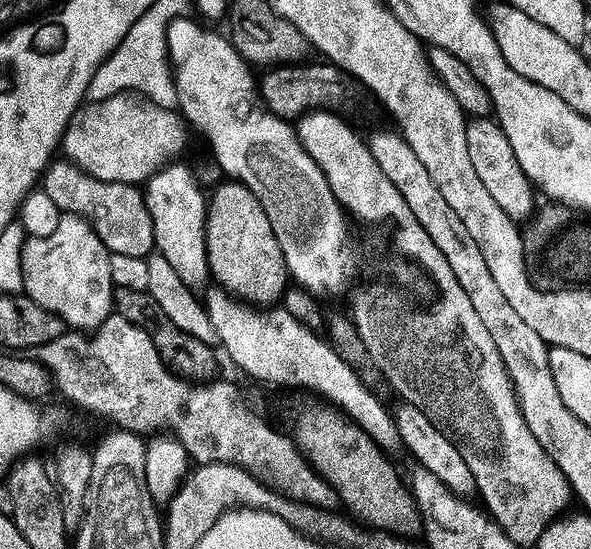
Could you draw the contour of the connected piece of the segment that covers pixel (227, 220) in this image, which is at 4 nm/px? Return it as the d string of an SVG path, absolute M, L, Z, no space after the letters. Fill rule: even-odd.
M223 180L209 196L205 223L205 251L211 280L230 295L256 307L268 307L279 302L286 289L290 274L285 263L285 256L279 250L275 234L269 224L260 201L250 189L239 181Z

